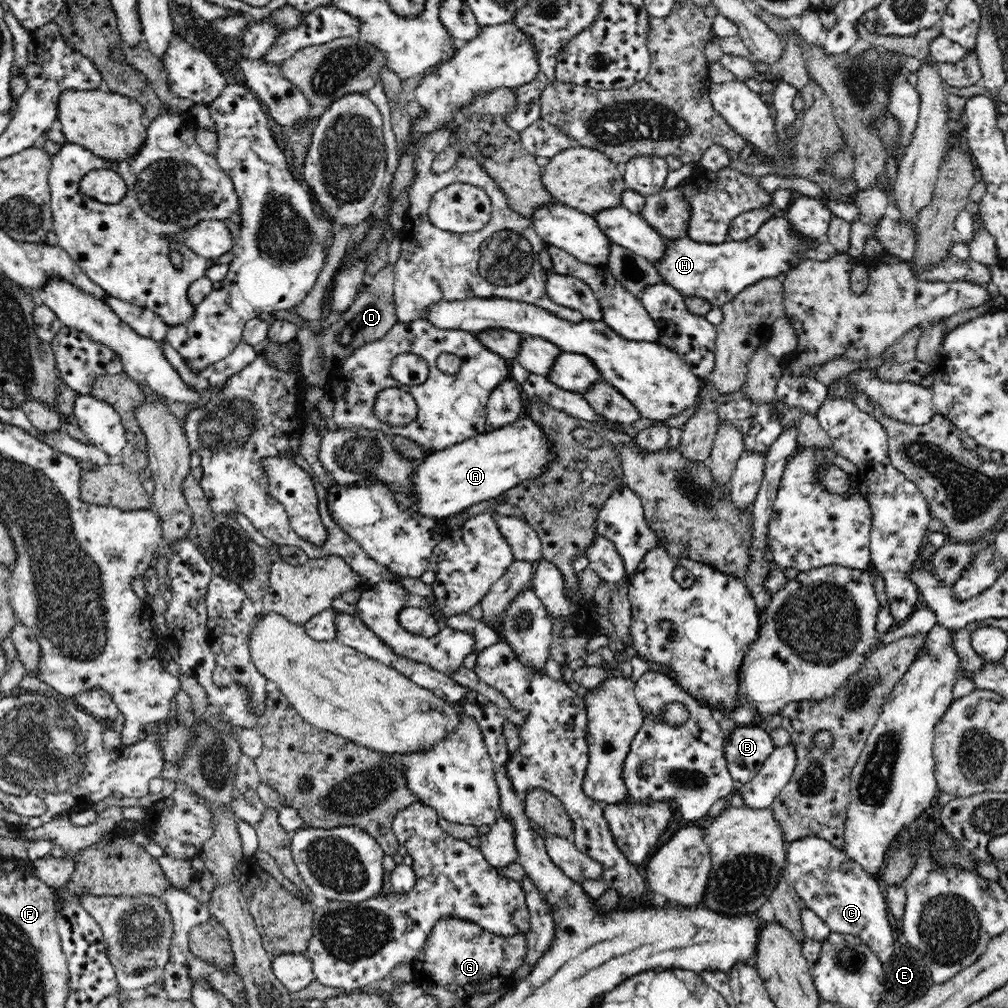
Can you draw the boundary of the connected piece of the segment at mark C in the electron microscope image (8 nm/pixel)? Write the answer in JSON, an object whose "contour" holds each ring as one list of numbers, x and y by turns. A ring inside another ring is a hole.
{"contour":[[806,836,788,844,787,864,784,874,791,880,804,907,822,919,830,927,830,932,857,936,883,963,894,954,894,932,888,921,886,898,874,877,866,874,860,864,852,860,844,850,835,848,819,837]]}

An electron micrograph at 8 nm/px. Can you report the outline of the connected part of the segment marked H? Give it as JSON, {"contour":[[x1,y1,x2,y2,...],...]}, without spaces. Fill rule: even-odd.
{"contour":[[779,215,770,218,768,222,764,222,754,236,750,236,743,241,728,239,722,244,706,244,696,242,690,237,676,238,676,240,668,239,666,240,664,258,660,262,654,262,654,266,658,269,658,273,662,275,663,283,676,288,684,297,702,298,708,300,713,307,721,308,724,304,732,301,736,294,749,288,752,284,756,284,759,280,783,277,792,266,796,266,802,260,812,257,816,247,816,243,812,239,806,239,792,229,792,223,788,221,788,217]]}

